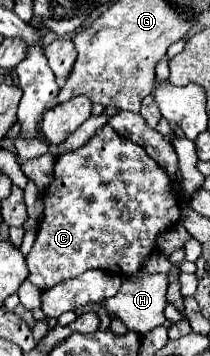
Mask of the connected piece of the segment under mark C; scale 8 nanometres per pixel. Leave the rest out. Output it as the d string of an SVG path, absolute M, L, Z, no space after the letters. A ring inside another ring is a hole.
M107 123L79 149L59 155L53 167L55 179L43 193L45 213L37 231L35 245L27 255L29 281L41 291L59 281L77 277L87 269L101 269L121 277L137 273L143 259L155 251L155 237L179 221L179 201L171 191L167 173L137 143L121 137Z

